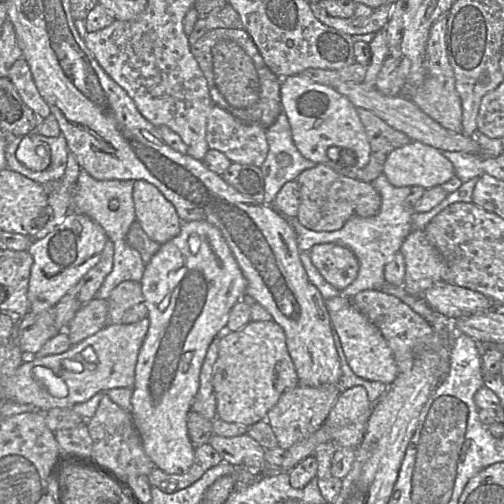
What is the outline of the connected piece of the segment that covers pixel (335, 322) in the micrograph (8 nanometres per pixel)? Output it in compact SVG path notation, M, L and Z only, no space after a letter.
M341 295L325 300L331 325L337 332L346 357L354 372L360 378L390 385L398 374L393 353L378 328L372 324L351 302Z

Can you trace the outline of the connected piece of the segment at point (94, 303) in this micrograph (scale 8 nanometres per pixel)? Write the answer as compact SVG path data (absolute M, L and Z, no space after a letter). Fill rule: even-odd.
M93 298L83 306L66 328L71 345L79 343L104 328L107 325L107 312L107 299Z

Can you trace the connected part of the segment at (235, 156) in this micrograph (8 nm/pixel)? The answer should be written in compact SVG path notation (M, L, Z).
M213 105L206 125L209 149L223 153L232 163L261 167L268 153L266 129L244 122Z

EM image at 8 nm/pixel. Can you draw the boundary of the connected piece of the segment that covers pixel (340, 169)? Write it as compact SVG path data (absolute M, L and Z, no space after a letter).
M357 108L357 114L370 144L368 164L363 168L357 168L354 164L352 166L337 164L334 152L342 149L336 147L331 147L327 151L327 156L333 161L330 168L337 173L357 181L371 183L383 174L388 155L393 150L409 144L411 140L406 134L390 127L382 119L366 109Z

